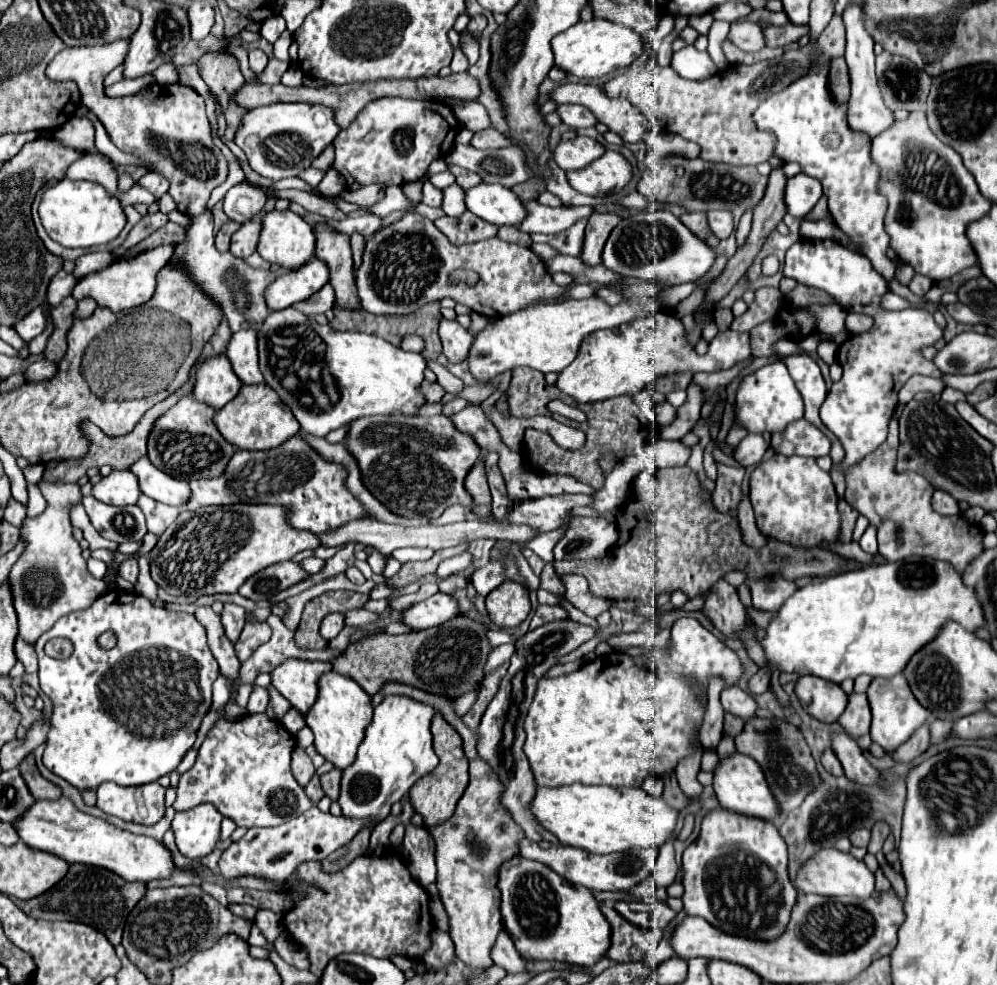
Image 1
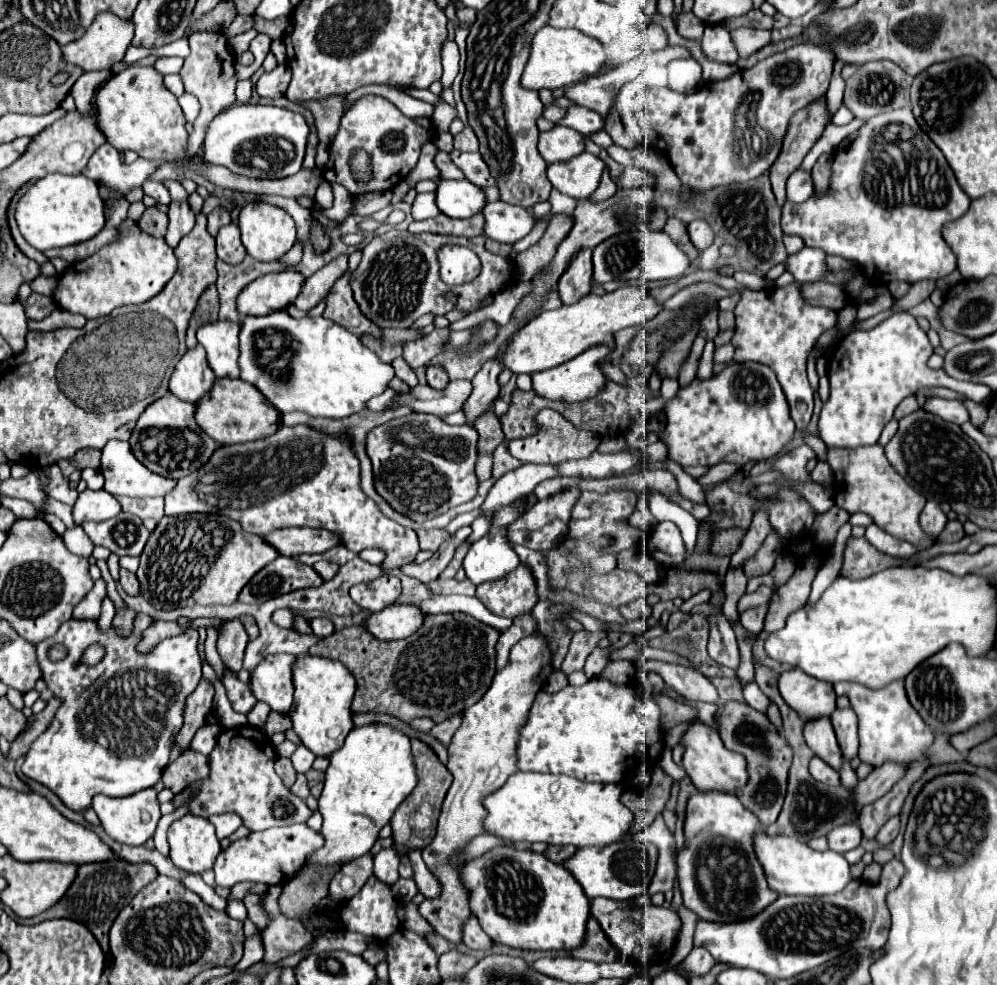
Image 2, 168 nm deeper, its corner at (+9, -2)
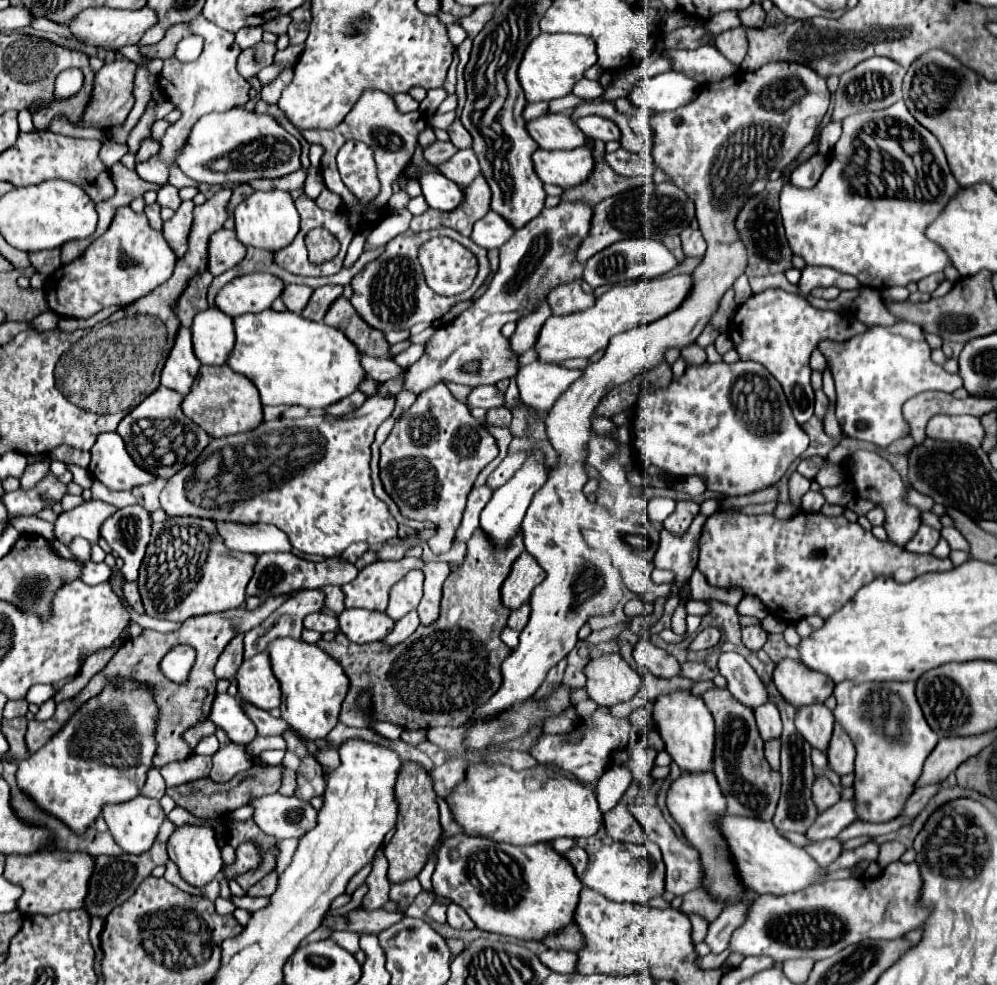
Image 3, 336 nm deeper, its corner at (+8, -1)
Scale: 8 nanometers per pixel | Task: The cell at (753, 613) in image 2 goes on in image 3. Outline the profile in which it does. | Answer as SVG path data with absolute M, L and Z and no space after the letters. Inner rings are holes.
M747 626L747 628L743 628L741 640L751 652L759 652L767 640L767 632L761 626Z

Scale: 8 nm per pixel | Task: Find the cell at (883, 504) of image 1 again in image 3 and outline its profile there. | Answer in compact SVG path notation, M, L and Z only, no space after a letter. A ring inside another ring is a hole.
M857 450L853 454L853 462L855 462L853 482L855 482L857 494L861 498L869 498L869 500L877 502L877 506L883 506L883 510L885 510L885 524L883 524L883 528L887 530L889 540L903 548L915 536L915 532L917 532L921 522L919 522L919 510L915 506L909 506L909 504L903 502L903 498L907 494L907 488L903 486L901 476L897 474L897 470L885 458L881 458L875 452Z

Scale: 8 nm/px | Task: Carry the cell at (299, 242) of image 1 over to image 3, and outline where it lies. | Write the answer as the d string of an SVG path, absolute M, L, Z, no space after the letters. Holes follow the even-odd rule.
M283 190L253 192L233 210L233 216L235 216L237 238L245 246L263 248L269 252L285 248L285 244L291 244L293 236L297 236L297 232L299 232L299 212L295 208L293 196Z

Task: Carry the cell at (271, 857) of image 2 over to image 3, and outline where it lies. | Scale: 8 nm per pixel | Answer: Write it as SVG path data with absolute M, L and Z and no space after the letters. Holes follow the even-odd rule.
M241 844L241 848L237 848L235 864L225 866L223 874L231 880L237 878L241 872L249 872L251 868L257 868L257 864L261 864L261 848L257 848L257 844Z

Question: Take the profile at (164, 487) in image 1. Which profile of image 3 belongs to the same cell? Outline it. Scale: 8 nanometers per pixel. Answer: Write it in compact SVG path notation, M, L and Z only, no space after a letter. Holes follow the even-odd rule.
M103 432L97 436L91 448L91 462L87 470L111 490L127 490L153 480L149 472L133 464L117 432Z

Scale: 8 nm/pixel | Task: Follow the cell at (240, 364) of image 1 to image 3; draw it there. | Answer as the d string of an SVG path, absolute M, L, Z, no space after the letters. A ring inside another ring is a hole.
M207 308L193 318L191 334L193 334L193 352L197 360L201 360L201 364L207 364L207 366L225 364L225 356L229 356L229 348L233 348L233 336L235 336L233 320L229 316L225 316L221 310Z

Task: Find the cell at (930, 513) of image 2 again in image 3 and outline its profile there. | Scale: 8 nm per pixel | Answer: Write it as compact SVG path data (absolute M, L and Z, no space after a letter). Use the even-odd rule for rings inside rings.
M921 526L919 530L917 530L917 534L913 536L913 540L905 546L909 552L913 552L913 554L931 554L931 550L935 548L935 544L939 542L939 538L941 538L941 534L937 532L937 530L933 530L933 528L929 528L929 526Z

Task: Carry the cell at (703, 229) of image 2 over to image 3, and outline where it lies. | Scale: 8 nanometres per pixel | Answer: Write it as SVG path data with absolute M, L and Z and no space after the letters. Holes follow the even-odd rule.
M685 228L685 232L681 232L681 246L683 246L683 252L685 256L697 256L701 258L705 254L705 240L701 236L699 230L693 230L693 228Z

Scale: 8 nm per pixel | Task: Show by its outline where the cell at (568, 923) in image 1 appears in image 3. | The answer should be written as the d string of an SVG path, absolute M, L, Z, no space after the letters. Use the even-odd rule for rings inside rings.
M455 834L443 838L439 844L437 866L433 872L433 892L461 906L471 916L475 926L485 932L521 940L541 940L545 932L553 932L553 928L561 928L561 924L571 924L573 908L577 906L581 892L581 882L569 860L555 852L551 844L513 848L511 844L493 844L493 840L485 840L481 836Z

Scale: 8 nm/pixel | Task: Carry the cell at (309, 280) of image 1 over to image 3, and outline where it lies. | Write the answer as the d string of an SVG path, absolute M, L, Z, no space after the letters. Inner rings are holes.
M255 272L237 276L219 290L215 306L231 318L245 312L263 312L271 308L275 298L281 296L283 286L285 284L271 274Z

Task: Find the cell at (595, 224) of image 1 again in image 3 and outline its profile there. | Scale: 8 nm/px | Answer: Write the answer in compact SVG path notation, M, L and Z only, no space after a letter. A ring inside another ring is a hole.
M581 280L567 284L565 288L555 288L547 300L553 316L567 316L573 312L581 312L595 304L595 298L581 290Z

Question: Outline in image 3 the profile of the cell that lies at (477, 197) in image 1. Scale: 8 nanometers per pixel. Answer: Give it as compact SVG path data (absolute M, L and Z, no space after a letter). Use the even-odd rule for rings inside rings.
M437 172L421 174L419 184L421 184L423 196L431 208L453 210L453 208L457 208L457 204L461 204L463 190Z

